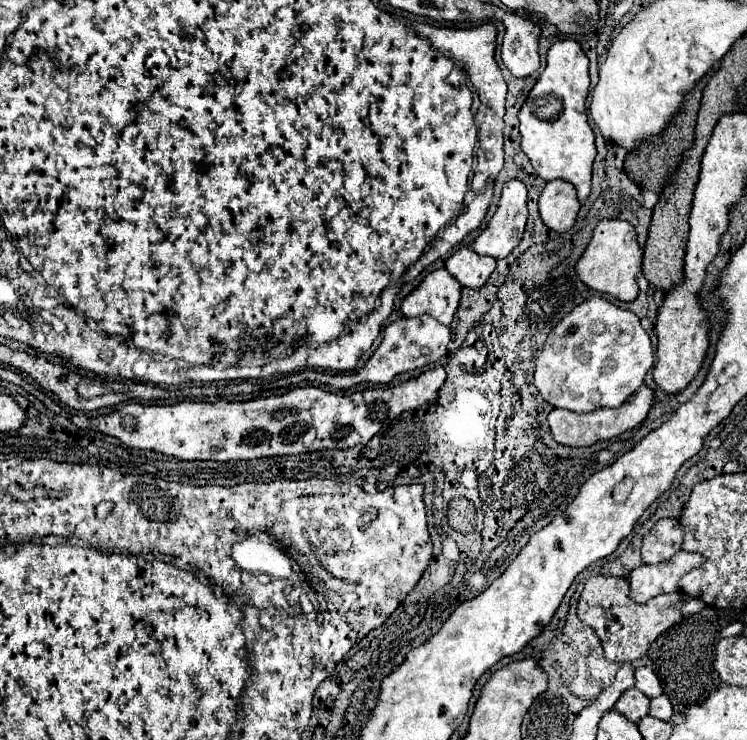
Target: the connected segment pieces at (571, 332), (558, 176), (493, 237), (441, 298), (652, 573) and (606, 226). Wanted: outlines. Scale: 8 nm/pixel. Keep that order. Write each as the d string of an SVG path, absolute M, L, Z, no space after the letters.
M592 298L578 304L548 334L542 352L536 356L534 386L554 408L572 412L618 408L642 386L652 364L652 344L638 316L604 298Z
M560 40L548 50L548 64L540 74L538 82L530 90L520 118L520 134L522 134L522 150L530 158L536 174L550 180L566 180L576 192L578 200L586 202L590 194L590 178L592 164L596 158L594 132L588 124L586 116L586 96L590 88L588 76L588 58L582 52L576 40Z
M508 180L496 214L474 240L474 252L482 256L506 258L522 240L528 220L526 186L520 180Z
M438 268L402 300L402 314L406 318L428 314L440 324L450 324L460 304L460 292L462 284L446 268Z
M678 552L668 562L660 562L656 566L642 564L634 568L628 576L630 580L630 598L638 604L644 604L644 600L650 600L664 592L676 592L678 580L690 572L692 568L698 568L704 562L700 554L690 552Z
M602 220L594 236L576 264L578 278L592 290L612 294L622 302L630 302L638 296L636 276L642 272L642 250L636 242L636 230L626 220Z

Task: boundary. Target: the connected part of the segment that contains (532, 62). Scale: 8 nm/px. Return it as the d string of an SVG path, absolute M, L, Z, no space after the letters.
M494 8L494 20L502 22L506 28L508 50L502 50L504 66L518 78L530 76L540 68L538 60L538 38L540 26L532 20L524 20L514 12L504 12Z

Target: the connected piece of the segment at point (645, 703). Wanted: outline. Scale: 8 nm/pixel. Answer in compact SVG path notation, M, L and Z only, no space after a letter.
M628 688L616 702L614 706L618 712L622 712L628 720L636 722L640 718L644 718L648 714L650 708L650 698L644 696L642 692L638 692L636 688Z

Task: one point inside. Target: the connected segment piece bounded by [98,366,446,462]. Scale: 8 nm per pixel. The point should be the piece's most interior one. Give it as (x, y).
(306, 419)

